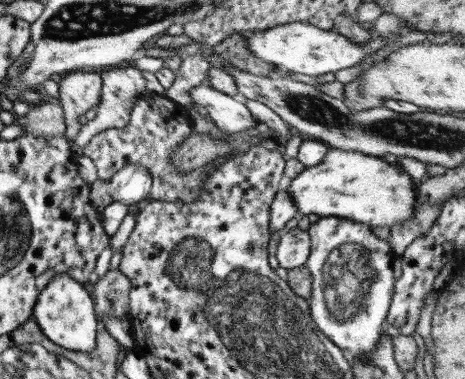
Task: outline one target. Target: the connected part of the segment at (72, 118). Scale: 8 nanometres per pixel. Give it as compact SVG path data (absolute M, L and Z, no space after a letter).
M79 70L59 76L59 104L63 108L65 123L69 126L65 136L71 141L79 132L79 117L89 109L97 108L101 97L102 79L99 73Z

